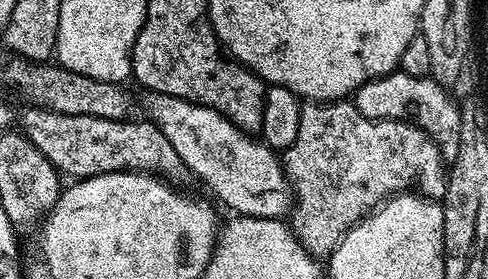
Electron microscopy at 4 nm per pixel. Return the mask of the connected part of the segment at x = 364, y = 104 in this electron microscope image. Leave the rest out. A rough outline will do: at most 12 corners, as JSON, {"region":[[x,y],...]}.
{"region":[[400,69],[351,101],[368,119],[426,131],[452,165],[461,112],[446,88]]}

